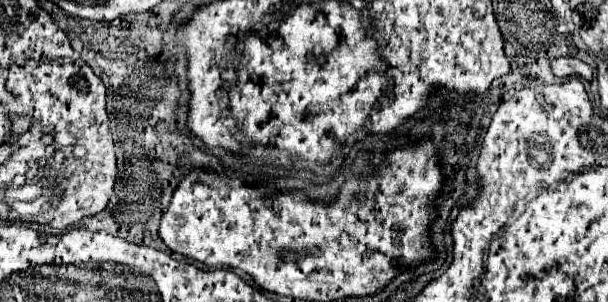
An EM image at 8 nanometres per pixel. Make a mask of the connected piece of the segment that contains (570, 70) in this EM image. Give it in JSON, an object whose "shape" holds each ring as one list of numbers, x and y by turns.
{"shape":[[566,56,566,58,556,58,552,62,552,74,558,76,558,78,568,78,568,76,582,76,586,80,592,80,592,68,578,60,578,58,572,58,572,56]]}

